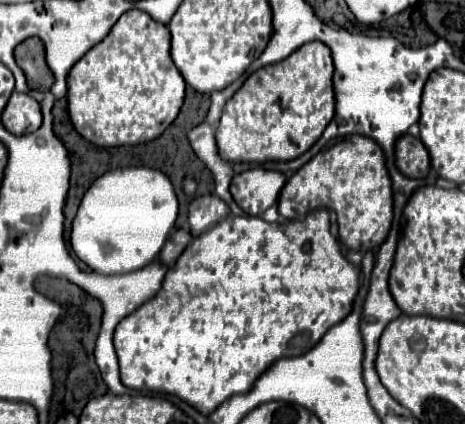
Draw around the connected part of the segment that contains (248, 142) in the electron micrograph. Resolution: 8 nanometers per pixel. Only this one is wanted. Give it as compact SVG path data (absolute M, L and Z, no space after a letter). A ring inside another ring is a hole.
M321 41L293 51L285 61L267 65L243 83L229 99L217 127L217 147L225 161L291 161L321 137L335 115L333 55Z

